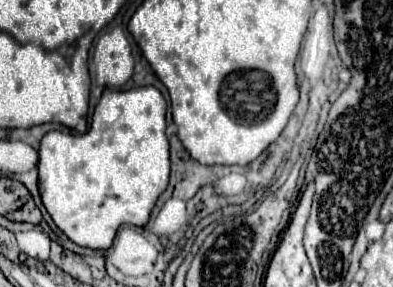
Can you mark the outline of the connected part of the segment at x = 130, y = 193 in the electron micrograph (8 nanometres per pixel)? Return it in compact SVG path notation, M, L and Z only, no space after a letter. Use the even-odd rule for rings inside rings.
M140 86L130 90L110 90L102 92L96 104L92 124L84 134L70 134L62 130L52 130L42 138L40 162L38 162L38 188L42 204L52 216L54 224L78 246L92 250L108 250L114 242L116 230L122 224L146 226L150 212L158 196L168 186L170 176L170 152L166 138L166 100L154 86Z

